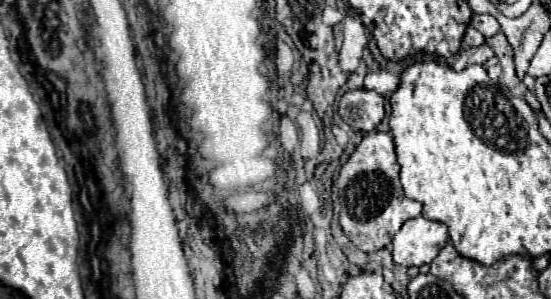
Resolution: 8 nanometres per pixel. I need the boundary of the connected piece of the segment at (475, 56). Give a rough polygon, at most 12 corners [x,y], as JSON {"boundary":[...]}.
{"boundary":[[488,43],[458,53],[454,71],[488,61],[494,51]]}

